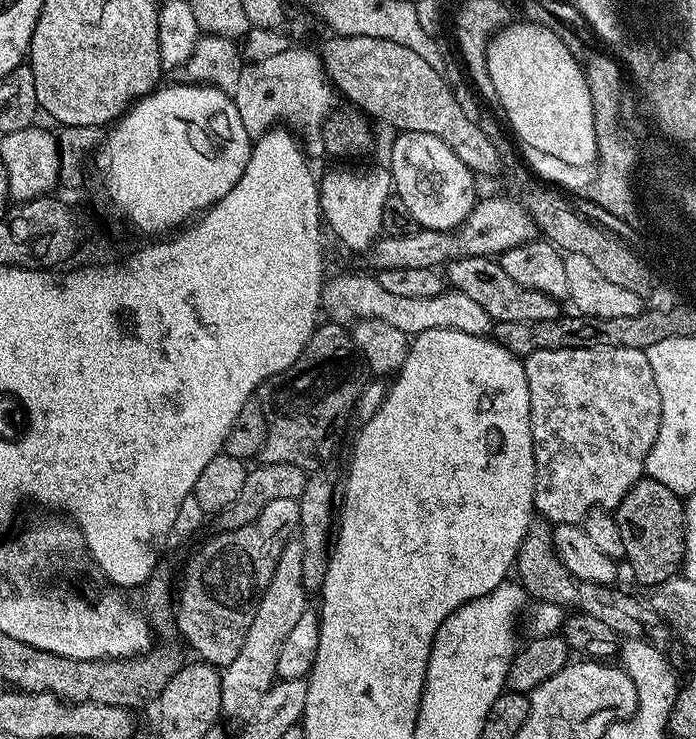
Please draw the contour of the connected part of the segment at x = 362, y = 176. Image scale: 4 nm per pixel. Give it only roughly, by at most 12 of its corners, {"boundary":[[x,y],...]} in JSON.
{"boundary":[[332,168],[319,177],[327,231],[367,253],[382,232],[390,176]]}

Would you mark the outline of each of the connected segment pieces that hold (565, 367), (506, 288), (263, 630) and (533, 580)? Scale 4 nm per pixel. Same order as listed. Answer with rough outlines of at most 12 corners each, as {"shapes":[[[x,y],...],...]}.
{"shapes":[[[642,348],[523,357],[534,508],[583,525],[645,475]],[[463,256],[453,289],[501,324],[559,320],[561,301],[522,287],[499,262]],[[303,543],[280,551],[238,658],[220,710],[247,717],[272,687],[304,613]],[[536,522],[514,568],[531,595],[584,596],[575,607],[621,637],[658,617],[624,596],[588,596],[557,560],[552,528]]]}

